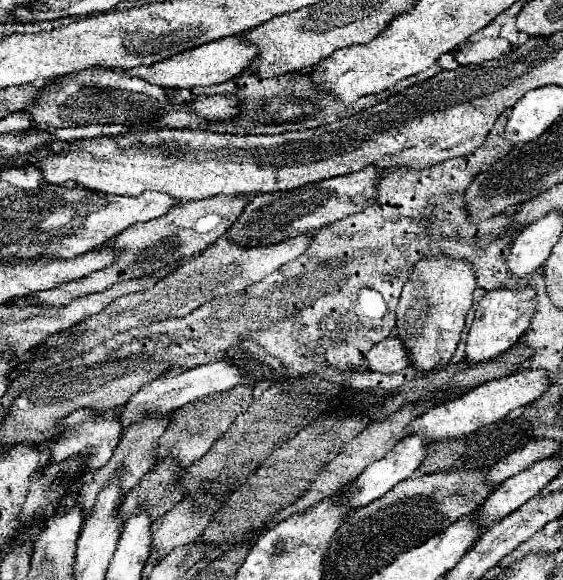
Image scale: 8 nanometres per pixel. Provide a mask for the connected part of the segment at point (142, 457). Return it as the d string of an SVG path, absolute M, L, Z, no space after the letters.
M149 416L149 420L131 424L131 426L123 432L123 436L121 436L121 440L119 440L119 444L117 444L117 448L115 448L111 460L109 460L103 468L95 470L95 482L89 484L89 486L83 486L83 484L81 484L81 496L77 496L77 502L83 506L85 518L91 514L99 490L105 486L105 482L109 480L109 476L115 474L121 466L125 466L125 468L123 468L125 474L121 476L121 488L123 488L125 494L141 480L141 476L145 476L145 472L149 472L149 468L153 468L153 464L155 464L153 460L157 458L157 456L155 456L155 448L157 448L157 444L159 444L161 434L163 434L165 428L169 426L169 420L171 420L171 416Z

